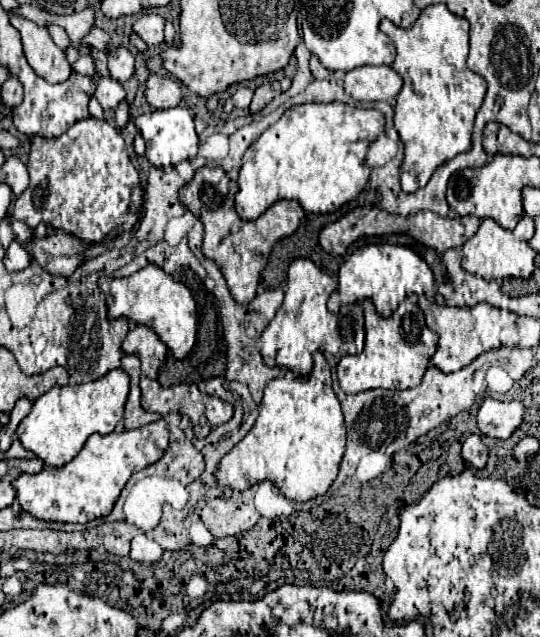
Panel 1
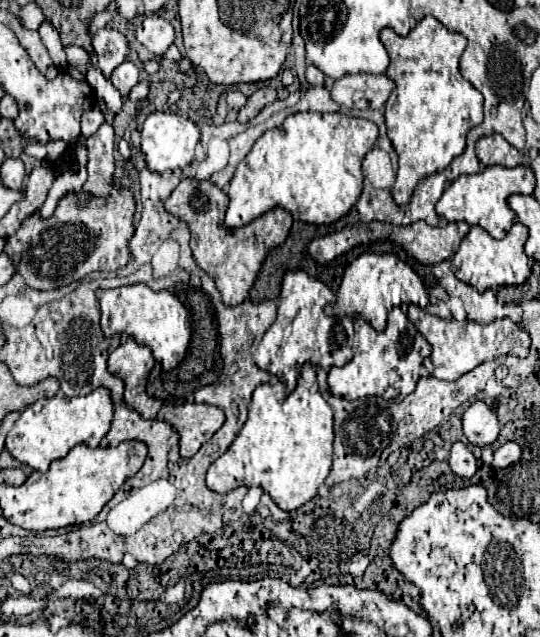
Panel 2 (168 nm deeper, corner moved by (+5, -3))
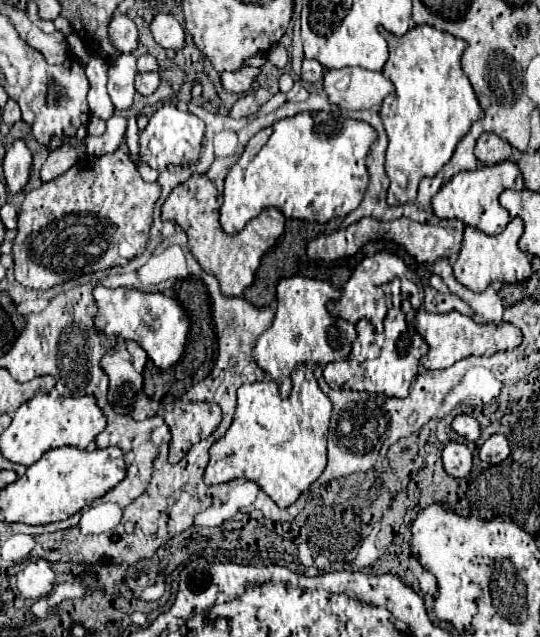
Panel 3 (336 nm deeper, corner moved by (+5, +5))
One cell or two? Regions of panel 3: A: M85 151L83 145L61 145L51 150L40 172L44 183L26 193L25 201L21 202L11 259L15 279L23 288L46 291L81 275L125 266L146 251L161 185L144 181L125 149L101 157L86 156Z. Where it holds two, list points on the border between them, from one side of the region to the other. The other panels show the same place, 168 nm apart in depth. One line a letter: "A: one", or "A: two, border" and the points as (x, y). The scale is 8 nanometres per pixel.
A: two, border (85, 156), (77, 160), (61, 174), (44, 182)

